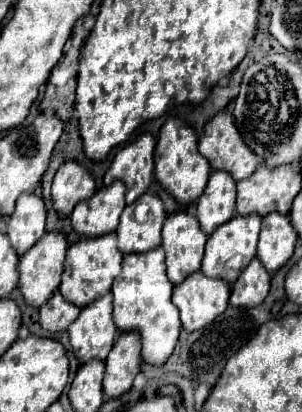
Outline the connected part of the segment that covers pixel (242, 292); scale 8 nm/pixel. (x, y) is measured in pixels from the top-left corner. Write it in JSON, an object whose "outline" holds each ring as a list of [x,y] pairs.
{"outline":[[[254,258],[250,266],[246,266],[238,276],[238,282],[234,284],[230,294],[230,304],[234,308],[260,306],[268,296],[268,290],[270,290],[270,274],[258,262],[258,258]]]}

